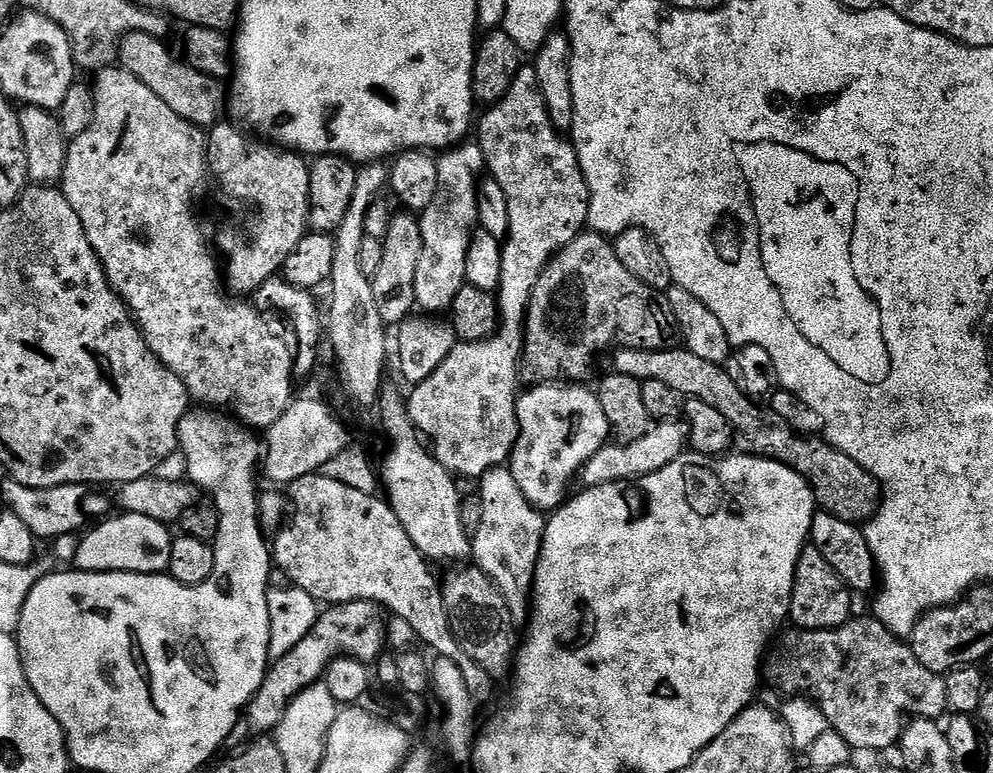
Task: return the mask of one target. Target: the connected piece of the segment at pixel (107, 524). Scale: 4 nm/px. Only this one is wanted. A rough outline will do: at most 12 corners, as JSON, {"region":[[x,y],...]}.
{"region":[[124,512],[79,537],[81,572],[167,573],[169,525]]}

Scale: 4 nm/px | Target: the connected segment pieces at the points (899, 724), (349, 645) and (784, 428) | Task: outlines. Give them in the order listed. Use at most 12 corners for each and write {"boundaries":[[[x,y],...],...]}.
{"boundaries":[[[871,615],[793,627],[762,676],[857,753],[949,711],[944,676]],[[358,600],[325,607],[302,642],[265,671],[246,709],[271,733],[332,661],[372,666],[386,616]],[[683,346],[618,348],[613,373],[659,381],[730,422],[747,455],[790,466],[823,511],[860,526],[880,484],[801,436]]]}

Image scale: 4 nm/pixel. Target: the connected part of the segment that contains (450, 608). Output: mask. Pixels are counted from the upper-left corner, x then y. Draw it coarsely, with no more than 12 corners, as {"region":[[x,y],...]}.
{"region":[[481,568],[440,593],[458,646],[493,681],[511,673],[518,625]]}

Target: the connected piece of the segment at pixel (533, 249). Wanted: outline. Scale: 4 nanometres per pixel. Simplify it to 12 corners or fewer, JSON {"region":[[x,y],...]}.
{"region":[[535,67],[478,143],[508,203],[498,316],[406,399],[453,477],[512,459],[528,300],[588,223]]}

